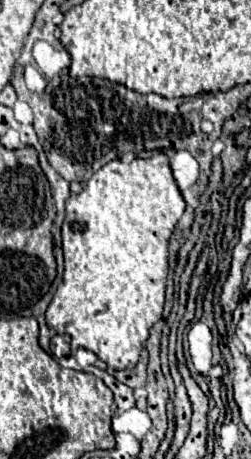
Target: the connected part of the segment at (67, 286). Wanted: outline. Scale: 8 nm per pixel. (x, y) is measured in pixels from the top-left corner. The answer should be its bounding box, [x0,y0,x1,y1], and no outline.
[46,152,184,370]

